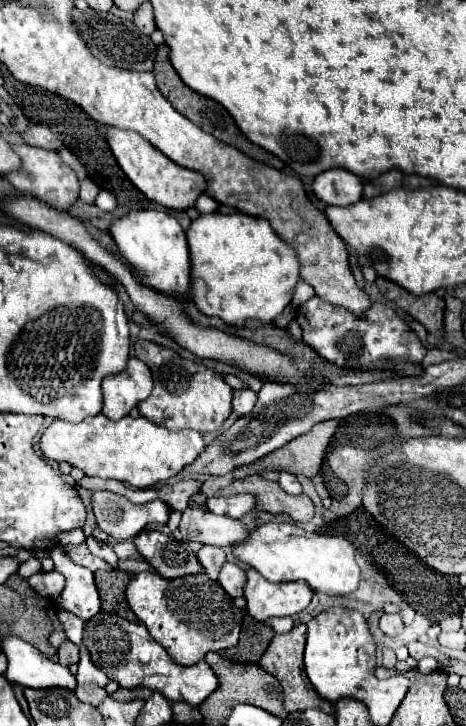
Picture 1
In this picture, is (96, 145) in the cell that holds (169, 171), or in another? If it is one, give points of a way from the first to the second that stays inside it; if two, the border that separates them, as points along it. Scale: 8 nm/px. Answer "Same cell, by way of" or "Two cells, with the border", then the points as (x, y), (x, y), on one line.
Two cells, with the border (107, 126), (108, 145), (116, 161), (120, 164), (122, 171), (148, 199), (160, 203), (165, 208)

